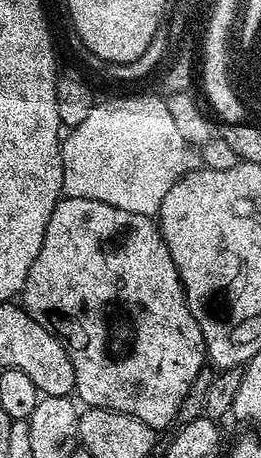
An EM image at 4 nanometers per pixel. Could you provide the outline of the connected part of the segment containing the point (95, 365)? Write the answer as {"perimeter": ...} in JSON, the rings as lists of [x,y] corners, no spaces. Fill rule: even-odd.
{"perimeter":[[[64,196],[54,206],[54,214],[50,214],[50,222],[46,222],[46,234],[42,238],[42,250],[38,250],[38,258],[34,258],[34,266],[30,266],[28,277],[24,283],[24,291],[22,293],[22,307],[32,315],[34,322],[38,322],[47,330],[51,332],[61,344],[64,345],[66,354],[70,358],[70,366],[74,366],[74,382],[76,383],[75,395],[80,396],[79,403],[90,408],[109,408],[115,412],[125,412],[134,418],[138,418],[142,422],[146,422],[146,426],[150,426],[153,430],[161,430],[176,415],[180,412],[180,407],[184,404],[184,399],[188,396],[188,391],[192,388],[192,383],[200,376],[200,371],[203,370],[204,364],[206,368],[206,353],[204,350],[204,339],[202,338],[202,330],[198,326],[198,322],[194,318],[194,314],[190,314],[190,306],[188,300],[184,296],[184,287],[180,284],[180,275],[174,266],[174,258],[170,258],[170,250],[166,246],[166,242],[160,236],[159,227],[149,217],[142,214],[130,214],[126,210],[118,210],[118,206],[106,206],[106,202],[94,202],[90,198],[74,198],[73,196]]]}

